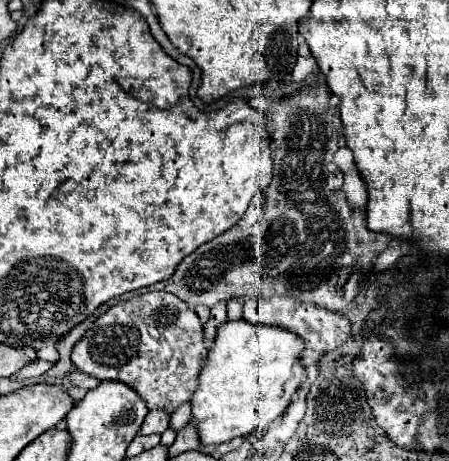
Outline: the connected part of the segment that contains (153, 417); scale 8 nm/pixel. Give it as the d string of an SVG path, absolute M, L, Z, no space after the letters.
M148 411L142 427L140 427L140 435L150 435L150 433L164 433L168 429L168 421L170 415L166 415L164 411Z

